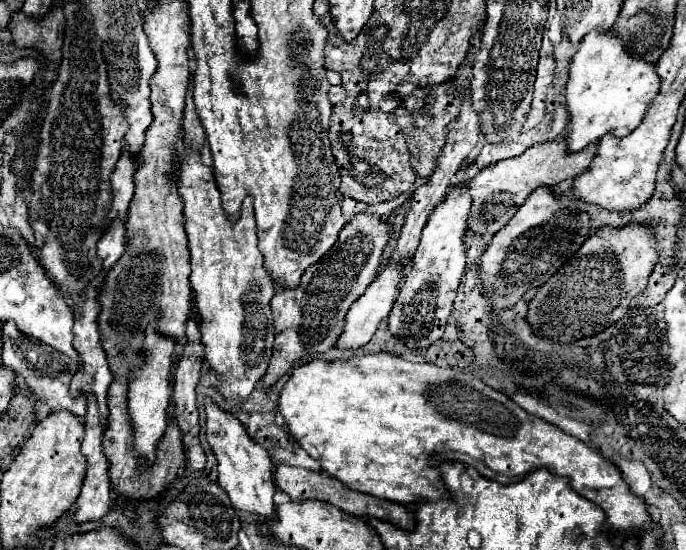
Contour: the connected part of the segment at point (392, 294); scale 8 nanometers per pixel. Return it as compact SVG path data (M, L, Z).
M389 262L381 274L371 282L371 286L365 290L365 294L353 302L353 306L349 308L347 316L345 316L345 328L343 328L343 334L337 342L339 348L359 348L363 344L367 344L371 340L371 336L375 334L377 326L381 320L385 320L389 316L389 310L393 308L395 300L397 300L397 292L401 288L401 282L403 282L403 276L405 272L409 272L409 264L395 264L395 262Z

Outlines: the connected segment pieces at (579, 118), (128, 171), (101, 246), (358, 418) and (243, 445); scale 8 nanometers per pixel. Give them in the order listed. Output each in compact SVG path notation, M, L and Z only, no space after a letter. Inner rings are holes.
M615 28L589 32L569 66L567 108L571 112L569 150L577 152L591 142L597 142L607 132L627 136L633 132L659 92L659 76L655 64L639 56L631 56Z
M123 148L123 154L117 162L117 168L111 176L111 186L113 186L113 208L107 216L107 224L117 218L125 216L129 202L133 198L133 174L135 174L135 160L129 148Z
M117 220L117 224L113 224L113 228L109 228L109 232L105 232L105 236L101 236L97 244L97 254L103 260L103 270L107 272L123 252L125 252L125 220Z
M385 352L355 356L349 360L315 358L291 372L279 394L279 412L289 426L289 434L311 458L321 464L329 476L341 480L345 486L357 492L365 492L383 500L413 504L419 498L445 498L447 490L435 468L449 458L451 462L473 466L479 474L501 484L523 480L529 472L539 468L545 468L557 476L567 476L577 494L597 502L605 510L605 524L609 530L619 530L623 534L629 530L641 532L641 528L651 522L645 502L631 494L617 466L561 428L527 414L507 394L489 388L465 372L461 372L459 382L453 382L447 380L445 368L427 362L409 362ZM453 404L459 404L461 410L453 408Z
M207 398L205 404L207 404L205 408L207 442L213 448L215 458L219 462L219 478L217 478L219 486L229 494L231 504L235 508L247 510L259 522L271 520L275 514L275 502L273 502L275 484L273 484L273 462L269 452L245 432L245 426L235 414L221 410L211 398Z

